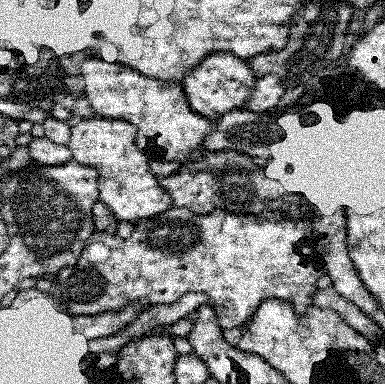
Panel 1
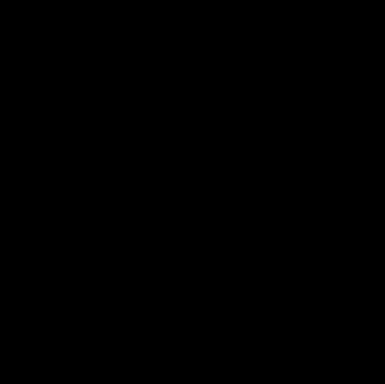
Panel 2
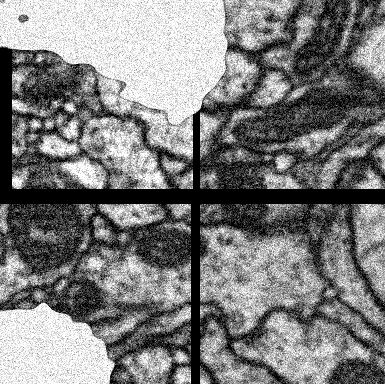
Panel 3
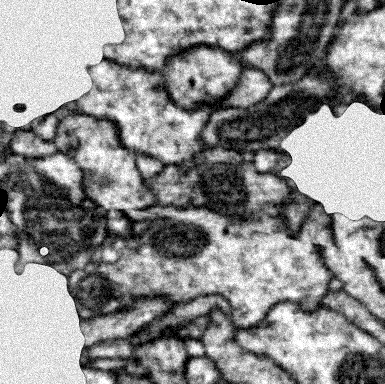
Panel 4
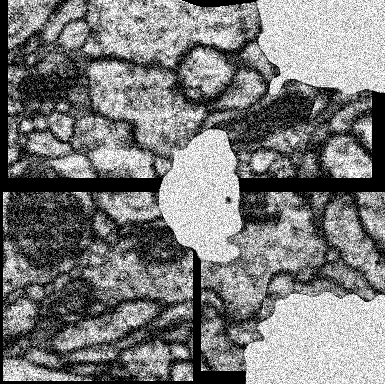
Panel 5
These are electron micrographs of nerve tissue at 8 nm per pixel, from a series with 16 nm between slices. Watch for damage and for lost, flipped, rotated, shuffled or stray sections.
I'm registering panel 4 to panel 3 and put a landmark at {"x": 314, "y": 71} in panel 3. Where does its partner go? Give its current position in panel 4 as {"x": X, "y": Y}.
{"x": 294, "y": 71}

